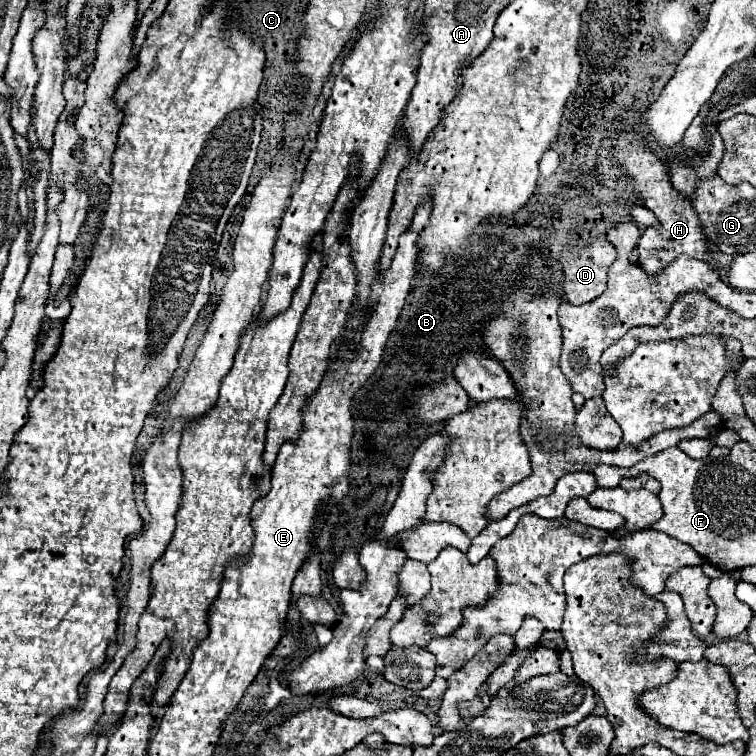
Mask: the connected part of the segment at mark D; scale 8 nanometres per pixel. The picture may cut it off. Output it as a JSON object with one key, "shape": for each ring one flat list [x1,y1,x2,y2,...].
{"shape":[[597,236,591,240,589,246,575,248,575,250,565,248,559,256,563,262,563,270,565,270,567,300,571,304,585,304,585,302,591,302,593,298,597,298,607,288,607,270,617,260,617,248,605,236]]}

